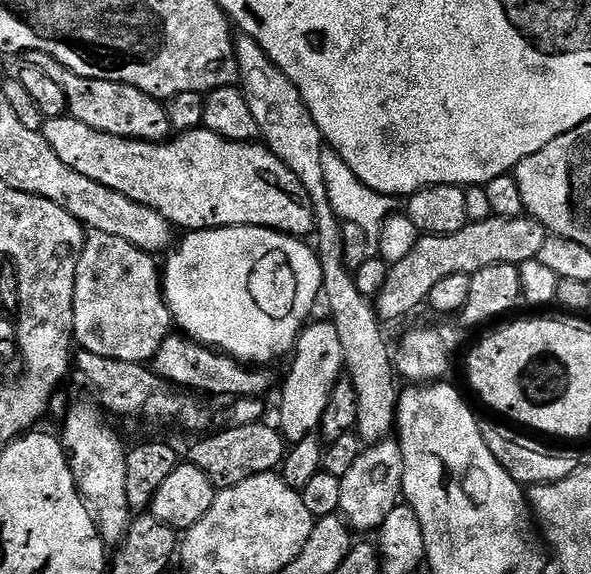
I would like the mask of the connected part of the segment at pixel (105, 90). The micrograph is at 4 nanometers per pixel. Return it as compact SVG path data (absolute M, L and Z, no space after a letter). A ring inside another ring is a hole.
M30 51L27 63L35 69L43 69L43 73L51 77L51 81L59 84L59 89L63 89L67 97L68 114L83 121L83 125L99 133L111 133L124 139L145 139L148 143L163 143L170 138L169 118L162 100L151 97L131 85L123 85L119 81L99 81L91 77L79 77L79 73L67 69L67 65L55 61L55 57L47 53Z

